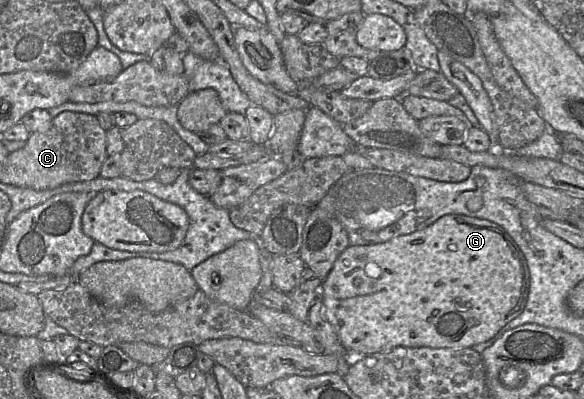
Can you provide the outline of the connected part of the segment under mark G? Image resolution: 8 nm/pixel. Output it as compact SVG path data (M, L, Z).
M446 214L420 230L383 243L349 245L322 280L320 297L341 344L353 355L366 356L398 346L468 348L483 343L521 314L529 285L526 260L499 224Z

